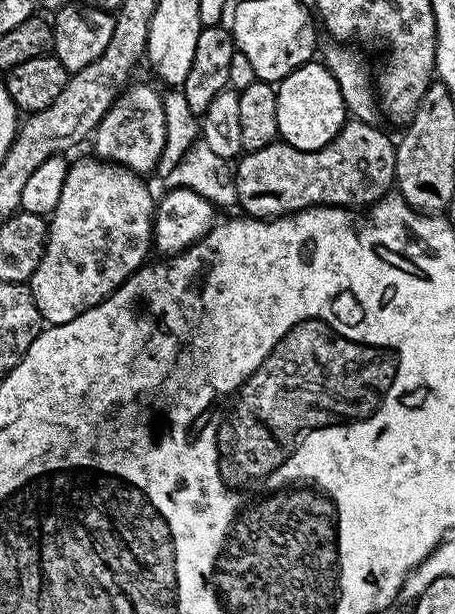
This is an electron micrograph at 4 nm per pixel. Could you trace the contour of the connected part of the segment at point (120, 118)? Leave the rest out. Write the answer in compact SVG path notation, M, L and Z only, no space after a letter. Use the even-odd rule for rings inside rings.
M148 85L125 88L94 132L97 158L124 165L138 174L148 175L160 163L160 156L166 143L166 111L161 90Z

